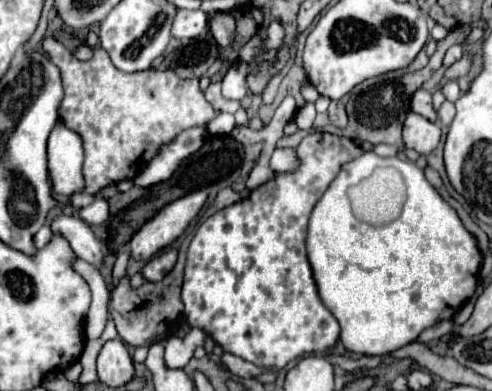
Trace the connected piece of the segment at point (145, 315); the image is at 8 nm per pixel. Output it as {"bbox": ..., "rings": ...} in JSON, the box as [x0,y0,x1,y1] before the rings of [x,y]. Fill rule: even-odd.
{"bbox":[110,242,186,348],"rings":[[[186,242],[180,248],[178,262],[174,270],[164,276],[162,282],[150,282],[140,288],[132,288],[126,278],[120,280],[120,284],[112,290],[112,300],[110,300],[110,318],[116,322],[118,334],[122,340],[134,348],[138,346],[150,346],[154,340],[164,340],[170,334],[170,324],[180,320],[184,306],[180,300],[180,288],[182,288],[182,276],[184,276],[184,260],[186,260]]]}

